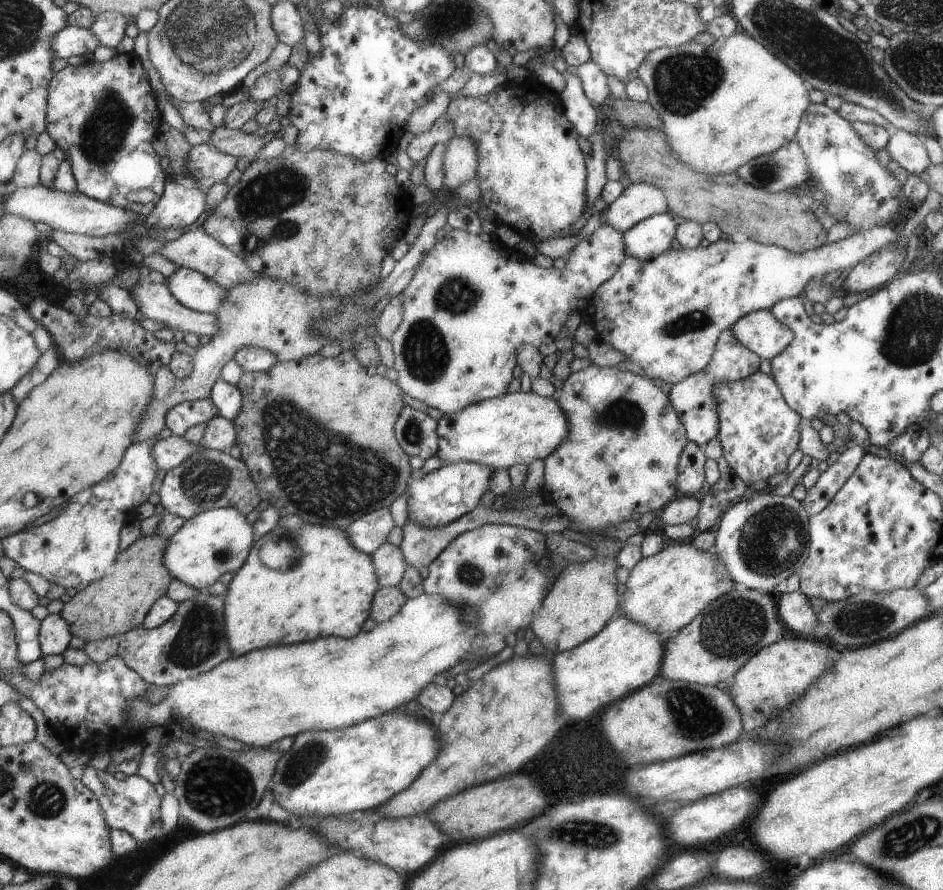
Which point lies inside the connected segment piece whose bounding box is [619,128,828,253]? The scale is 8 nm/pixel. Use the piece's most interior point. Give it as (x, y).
(780, 219)

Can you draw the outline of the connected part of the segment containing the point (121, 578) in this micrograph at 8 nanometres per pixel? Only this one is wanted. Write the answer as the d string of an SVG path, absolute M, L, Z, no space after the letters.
M160 534L141 536L126 551L121 553L120 559L111 567L105 579L94 582L89 588L78 592L70 602L65 604L62 616L71 625L72 633L85 642L108 639L112 636L124 635L143 624L148 612L155 603L167 595L173 580L171 570L167 568L164 556L167 554L168 537Z

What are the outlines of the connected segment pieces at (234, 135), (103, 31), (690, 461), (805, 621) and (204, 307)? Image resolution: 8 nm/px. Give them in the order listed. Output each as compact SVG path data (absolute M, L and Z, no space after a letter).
M227 127L215 128L207 144L214 146L223 154L234 156L236 159L254 158L264 148L264 138L256 137L254 134L246 134L241 129L228 129Z
M109 11L99 15L92 30L100 38L102 46L117 48L120 46L120 42L126 38L126 30L132 22L133 19L124 14Z
M688 442L679 457L678 495L695 496L700 493L706 480L707 458L704 446Z
M800 590L778 594L780 620L785 627L798 634L810 634L819 627L818 613L810 605L809 598Z
M179 267L167 278L177 302L198 313L214 314L224 304L228 290L195 269Z

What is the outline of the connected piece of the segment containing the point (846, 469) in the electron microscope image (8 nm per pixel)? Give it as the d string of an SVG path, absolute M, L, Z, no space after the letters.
M865 440L861 444L848 447L826 472L820 474L814 487L807 490L806 497L801 501L809 516L819 514L830 504L836 492L856 471L858 464L866 456L866 448L870 445L869 440Z

